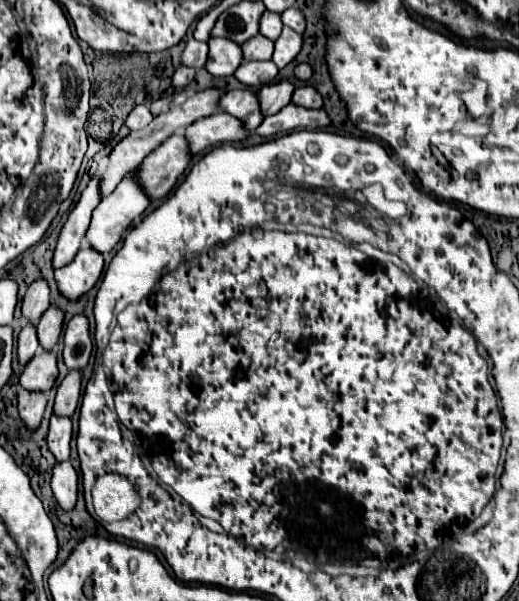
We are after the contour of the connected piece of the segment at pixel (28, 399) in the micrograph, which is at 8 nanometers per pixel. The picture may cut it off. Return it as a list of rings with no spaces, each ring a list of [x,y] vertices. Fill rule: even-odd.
[[[19,389],[17,399],[19,399],[21,419],[27,423],[27,427],[35,429],[43,419],[43,411],[47,405],[47,393],[43,393],[43,391],[33,393],[29,389]]]

